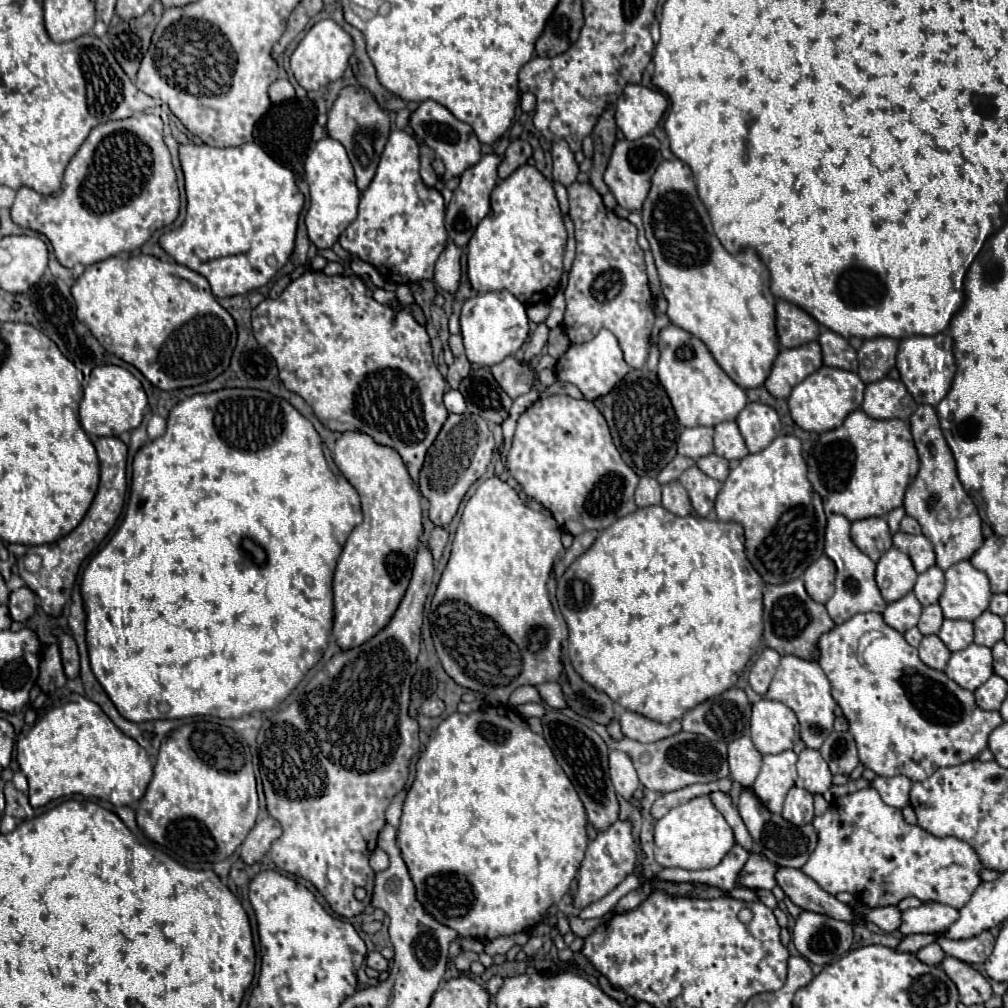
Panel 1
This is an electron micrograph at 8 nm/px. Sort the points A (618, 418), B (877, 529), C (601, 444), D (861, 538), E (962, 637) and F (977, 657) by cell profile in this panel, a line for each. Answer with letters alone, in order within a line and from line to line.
A
B D
C
E
F

